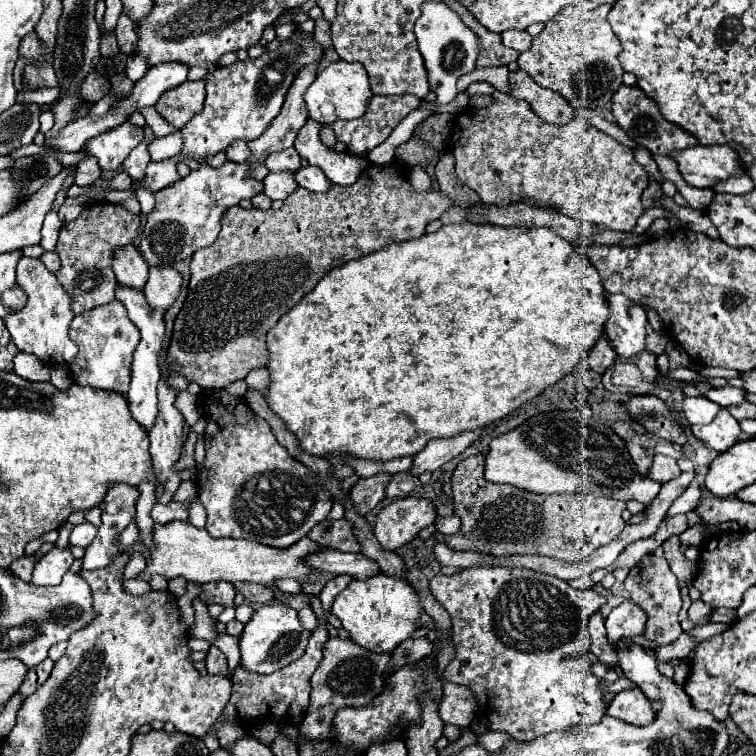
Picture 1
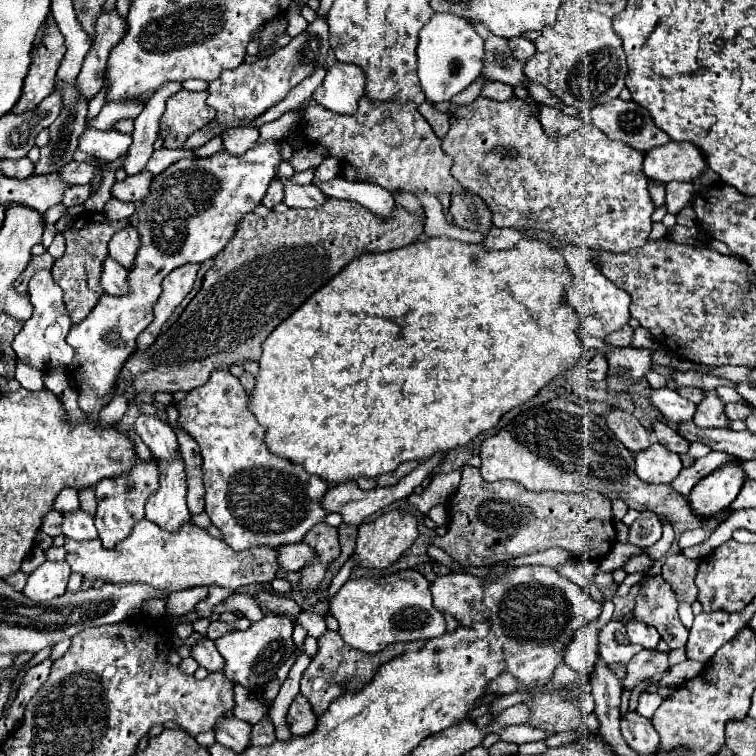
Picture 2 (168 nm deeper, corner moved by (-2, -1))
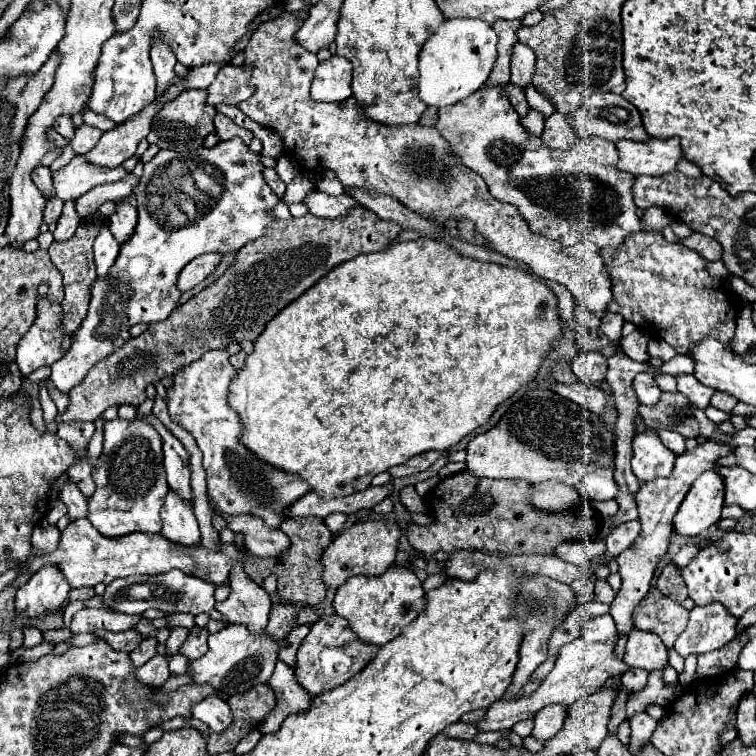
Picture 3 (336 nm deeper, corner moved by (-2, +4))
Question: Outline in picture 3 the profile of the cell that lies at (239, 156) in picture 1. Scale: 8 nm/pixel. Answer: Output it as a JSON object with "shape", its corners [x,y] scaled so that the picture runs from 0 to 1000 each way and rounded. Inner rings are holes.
{"shape":[[[286,149],[286,155],[283,155],[283,168],[286,168],[286,176],[288,176],[288,181],[291,184],[307,184],[307,181],[317,181],[325,192],[331,192],[331,187],[333,187],[333,176],[328,173],[328,171],[323,171],[323,168],[315,168],[304,155],[299,155],[299,152],[294,152],[294,149]]]}

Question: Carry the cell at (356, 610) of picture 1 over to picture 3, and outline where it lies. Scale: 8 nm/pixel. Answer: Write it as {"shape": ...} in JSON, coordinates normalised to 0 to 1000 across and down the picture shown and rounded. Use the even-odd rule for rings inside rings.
{"shape":[[[516,750],[503,763],[463,763],[442,790],[442,806],[455,816],[466,835],[484,851],[508,853],[526,843],[534,829],[540,829],[556,808],[561,808],[561,779],[556,766],[534,750]]]}

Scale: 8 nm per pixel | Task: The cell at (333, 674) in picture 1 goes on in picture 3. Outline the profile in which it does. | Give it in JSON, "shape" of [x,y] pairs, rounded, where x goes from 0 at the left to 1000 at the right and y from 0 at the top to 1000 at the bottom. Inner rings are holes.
{"shape":[[[450,813],[426,816],[421,824],[413,827],[410,837],[405,840],[405,845],[399,848],[394,858],[392,898],[410,919],[423,919],[426,914],[442,911],[458,903],[474,888],[479,888],[497,869],[497,861],[500,861],[497,853],[481,851],[468,840],[468,835],[455,821],[455,816]]]}

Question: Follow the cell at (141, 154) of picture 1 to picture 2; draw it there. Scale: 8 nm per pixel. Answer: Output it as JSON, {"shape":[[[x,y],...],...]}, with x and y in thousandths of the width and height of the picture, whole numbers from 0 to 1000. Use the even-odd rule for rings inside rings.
{"shape":[[[217,108],[201,124],[201,132],[196,132],[188,151],[177,159],[177,164],[180,164],[180,169],[175,175],[177,188],[169,198],[164,220],[161,220],[167,225],[167,230],[183,230],[193,222],[198,206],[204,204],[204,188],[206,188],[209,175],[212,175],[212,156],[217,151],[220,132],[228,124],[233,124],[238,116],[241,116],[238,108]]]}

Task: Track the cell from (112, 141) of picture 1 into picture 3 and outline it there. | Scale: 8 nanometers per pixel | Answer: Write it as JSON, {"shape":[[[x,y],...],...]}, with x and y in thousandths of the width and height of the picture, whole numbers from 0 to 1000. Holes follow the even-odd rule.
{"shape":[[[108,165],[108,168],[101,171],[101,176],[98,176],[95,187],[93,187],[93,194],[98,197],[101,205],[114,205],[130,189],[132,179],[135,179],[132,171],[119,168],[119,165]]]}

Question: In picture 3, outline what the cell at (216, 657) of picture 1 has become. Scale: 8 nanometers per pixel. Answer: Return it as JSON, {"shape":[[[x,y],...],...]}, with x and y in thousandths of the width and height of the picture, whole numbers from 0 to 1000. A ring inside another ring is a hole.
{"shape":[[[257,827],[257,829],[251,832],[246,848],[243,848],[241,856],[238,856],[238,866],[249,869],[251,874],[267,869],[267,866],[275,861],[275,851],[272,851],[272,848],[275,848],[275,840],[278,840],[278,837],[275,837],[272,829]]]}

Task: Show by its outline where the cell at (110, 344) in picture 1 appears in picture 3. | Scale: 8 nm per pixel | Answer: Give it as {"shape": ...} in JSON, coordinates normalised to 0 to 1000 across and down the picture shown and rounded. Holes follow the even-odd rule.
{"shape":[[[320,184],[291,187],[286,194],[272,197],[265,194],[249,202],[233,202],[214,197],[209,205],[190,218],[190,231],[180,245],[177,261],[183,269],[183,295],[172,316],[159,324],[159,335],[153,351],[146,353],[143,364],[127,366],[119,388],[119,409],[106,435],[98,440],[95,459],[69,483],[66,504],[79,520],[90,520],[101,507],[111,501],[111,496],[130,478],[143,472],[151,462],[164,456],[172,448],[172,433],[180,427],[206,427],[217,425],[235,403],[235,364],[246,348],[267,335],[307,335],[323,327],[328,319],[336,319],[352,308],[352,300],[365,290],[362,274],[370,269],[370,261],[352,245],[347,234],[349,218],[344,216],[344,205],[333,202]],[[217,263],[233,271],[235,279],[217,279]]]}

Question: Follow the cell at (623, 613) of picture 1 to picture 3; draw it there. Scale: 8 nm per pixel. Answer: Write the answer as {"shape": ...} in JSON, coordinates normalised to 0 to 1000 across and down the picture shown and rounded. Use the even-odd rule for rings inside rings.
{"shape":[[[839,832],[831,843],[823,874],[831,882],[844,882],[854,890],[878,888],[878,882],[884,880],[884,861],[868,837]]]}

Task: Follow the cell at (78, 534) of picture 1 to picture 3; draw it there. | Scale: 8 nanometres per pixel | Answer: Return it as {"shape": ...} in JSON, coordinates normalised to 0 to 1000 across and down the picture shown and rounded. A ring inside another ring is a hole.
{"shape":[[[87,636],[82,649],[79,649],[79,660],[87,665],[90,671],[90,681],[95,687],[108,687],[116,681],[116,668],[114,668],[114,657],[106,652],[106,647],[101,644],[98,636]]]}

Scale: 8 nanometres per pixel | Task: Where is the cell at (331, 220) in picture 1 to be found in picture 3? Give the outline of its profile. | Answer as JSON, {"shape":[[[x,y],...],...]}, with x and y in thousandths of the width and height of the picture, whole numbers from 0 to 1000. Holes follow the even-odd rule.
{"shape":[[[471,274],[466,276],[463,284],[452,290],[423,290],[410,282],[397,290],[384,290],[384,292],[365,290],[354,300],[354,308],[349,313],[325,321],[325,327],[315,332],[310,351],[304,351],[304,356],[286,374],[267,382],[249,401],[233,406],[233,411],[228,411],[222,422],[209,425],[206,430],[196,430],[193,440],[169,448],[169,454],[156,459],[148,470],[143,470],[143,475],[127,480],[116,491],[116,496],[108,501],[108,507],[95,512],[95,517],[90,520],[93,536],[85,546],[74,549],[74,560],[127,557],[143,538],[161,536],[161,533],[183,538],[193,528],[193,520],[190,520],[193,509],[212,504],[217,496],[228,499],[235,488],[265,475],[278,462],[299,462],[304,451],[312,451],[312,454],[320,454],[325,448],[336,451],[349,438],[352,427],[370,409],[376,409],[389,396],[394,396],[405,382],[410,382],[421,369],[437,361],[444,351],[460,343],[468,343],[476,335],[495,335],[495,332],[511,329],[526,313],[529,306],[532,303],[524,295],[503,290],[484,274]]]}

